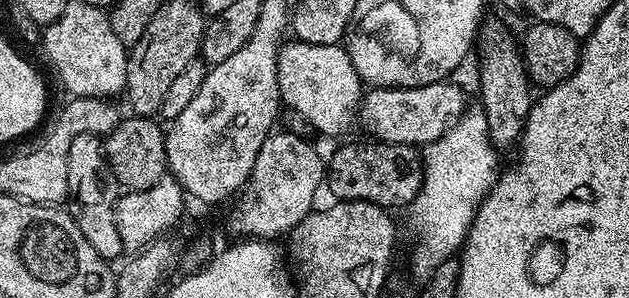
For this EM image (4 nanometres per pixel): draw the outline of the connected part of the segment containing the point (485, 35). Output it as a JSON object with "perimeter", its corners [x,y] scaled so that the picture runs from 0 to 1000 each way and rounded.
{"perimeter":[[[773,60],[760,101],[757,174],[766,185],[766,218],[760,228],[760,309],[766,319],[763,369],[773,386],[779,477],[792,503],[816,500],[825,480],[846,346],[846,272],[836,248],[825,138],[811,124],[809,101],[795,70]]]}

